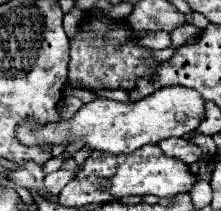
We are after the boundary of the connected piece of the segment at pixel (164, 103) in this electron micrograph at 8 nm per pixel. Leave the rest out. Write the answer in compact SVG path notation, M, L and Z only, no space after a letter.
M172 85L154 91L152 95L136 103L94 99L88 105L84 105L74 117L46 125L40 125L34 119L24 119L16 127L16 139L26 147L42 147L42 145L54 147L82 141L84 149L118 155L118 153L132 153L148 143L158 143L158 139L182 137L198 127L202 115L204 115L204 99L192 89Z

